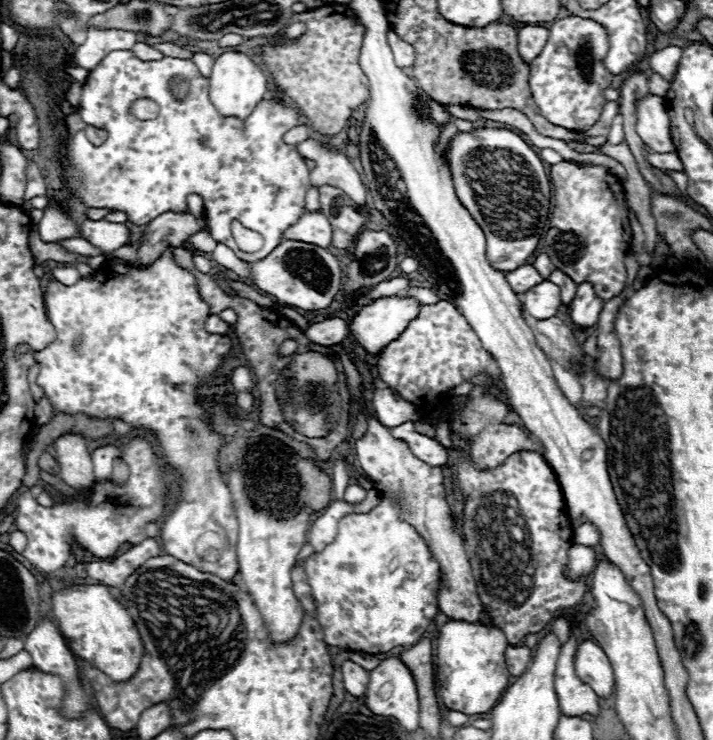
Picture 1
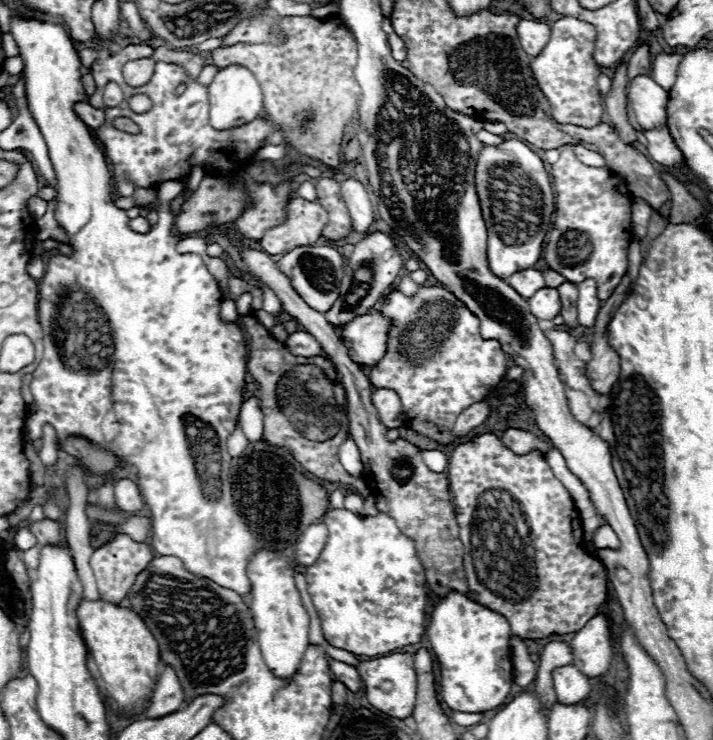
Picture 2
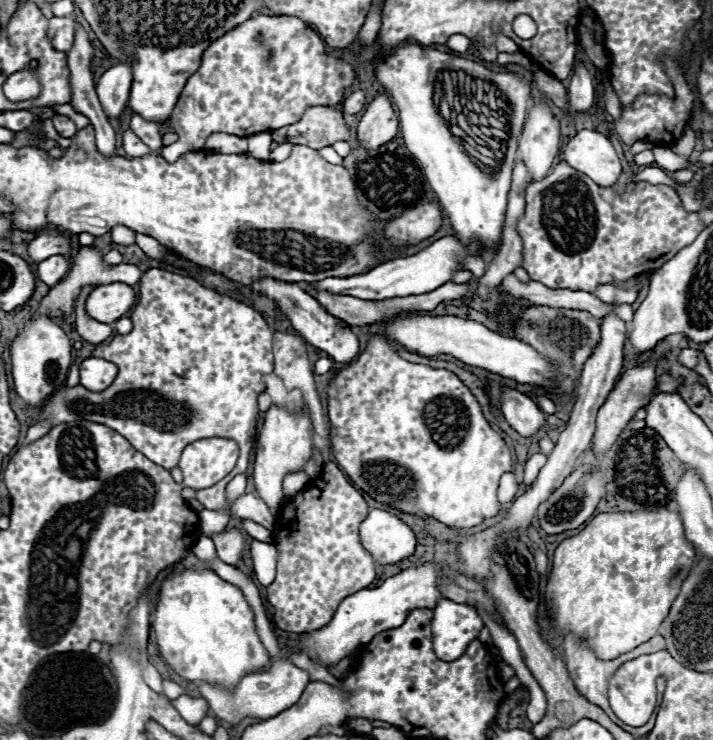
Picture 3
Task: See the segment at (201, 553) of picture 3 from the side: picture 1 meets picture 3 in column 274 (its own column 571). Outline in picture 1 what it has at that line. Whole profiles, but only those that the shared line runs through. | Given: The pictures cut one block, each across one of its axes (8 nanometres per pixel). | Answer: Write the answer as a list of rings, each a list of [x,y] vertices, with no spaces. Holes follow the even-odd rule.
[[[570,636],[570,640],[564,644],[558,664],[556,664],[556,674],[554,674],[554,686],[556,686],[556,696],[562,714],[566,716],[582,716],[582,714],[598,714],[600,704],[596,692],[584,684],[576,672],[574,672],[574,654],[576,654],[578,642]]]

